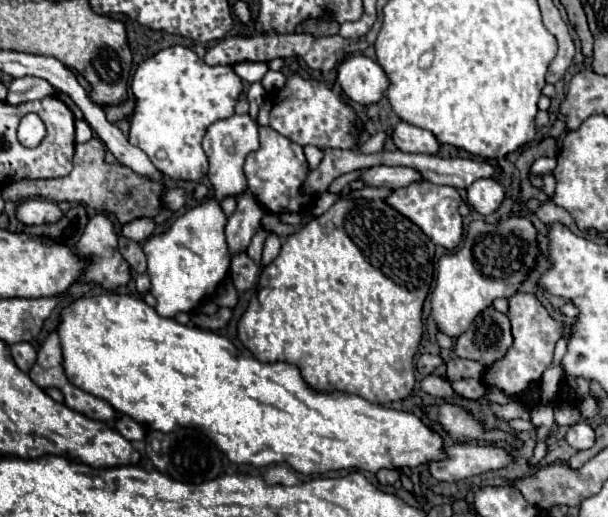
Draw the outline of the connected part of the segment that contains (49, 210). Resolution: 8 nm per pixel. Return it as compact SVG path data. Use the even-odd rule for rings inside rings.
M26 198L20 204L16 204L16 218L30 226L30 224L44 224L54 222L62 218L62 210L56 202L46 198Z

